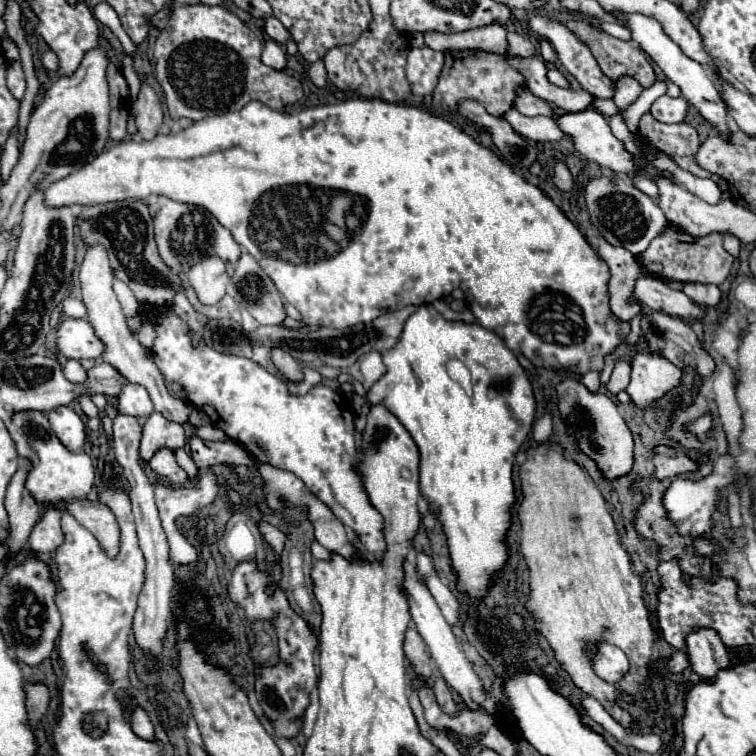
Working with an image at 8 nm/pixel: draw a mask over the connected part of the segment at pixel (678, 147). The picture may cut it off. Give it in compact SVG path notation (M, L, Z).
M645 114L639 122L639 132L643 140L651 142L663 154L667 154L679 168L691 172L697 178L711 178L711 174L697 166L695 154L701 146L697 130L687 122L661 124L651 114Z

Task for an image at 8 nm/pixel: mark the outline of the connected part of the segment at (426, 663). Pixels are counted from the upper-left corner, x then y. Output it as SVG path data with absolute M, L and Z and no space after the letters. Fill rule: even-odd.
M407 630L405 634L405 656L409 658L409 662L413 664L413 670L415 674L421 678L421 680L429 680L431 674L433 674L433 668L431 668L431 658L423 646L423 640L419 638L419 634L415 630Z

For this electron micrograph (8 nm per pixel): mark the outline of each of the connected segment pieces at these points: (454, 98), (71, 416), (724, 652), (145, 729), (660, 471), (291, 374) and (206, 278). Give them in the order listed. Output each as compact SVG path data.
M465 50L465 52L445 52L445 66L439 76L439 84L433 92L433 104L455 110L457 104L465 98L473 98L487 108L493 116L503 116L513 106L515 88L523 84L525 78L507 64L507 56L481 52L481 50Z
M59 406L49 412L49 422L65 448L69 448L71 452L77 452L83 448L87 438L85 424L75 410L71 410L69 406Z
M695 628L685 638L693 670L701 678L715 678L717 670L729 666L729 650L715 628Z
M135 708L133 714L131 714L131 728L135 730L135 734L139 734L141 738L153 738L153 724L149 720L149 716L141 710L141 708Z
M659 444L651 450L651 464L653 464L653 478L657 480L665 480L665 478L673 478L677 474L685 474L685 472L697 472L699 466L697 462L693 462L681 448L671 448L665 444Z
M273 350L273 364L275 368L289 380L289 382L303 382L303 370L299 366L299 362L295 362L295 358L291 358L291 354L283 352L283 350Z
M211 256L211 258L203 260L201 264L193 266L187 276L189 276L189 282L191 282L193 290L197 292L197 298L201 304L215 306L225 296L229 276L225 272L223 260Z

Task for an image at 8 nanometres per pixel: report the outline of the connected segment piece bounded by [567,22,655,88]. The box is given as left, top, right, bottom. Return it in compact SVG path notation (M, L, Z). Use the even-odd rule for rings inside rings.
M569 22L567 28L571 28L573 34L591 48L601 70L611 80L633 76L643 88L649 88L655 82L655 72L651 64L635 44L617 40L605 32L597 32L583 22Z

